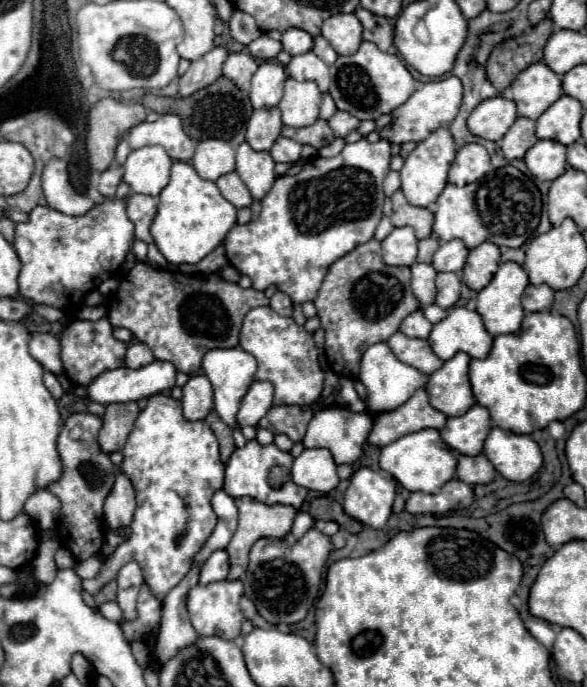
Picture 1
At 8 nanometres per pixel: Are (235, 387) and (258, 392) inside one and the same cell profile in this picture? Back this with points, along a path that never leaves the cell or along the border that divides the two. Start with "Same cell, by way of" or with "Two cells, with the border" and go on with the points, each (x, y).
Two cells, with the border (244, 428), (242, 425), (238, 424), (237, 413), (239, 412), (243, 397), (247, 394), (249, 387), (253, 384), (253, 381), (255, 379)

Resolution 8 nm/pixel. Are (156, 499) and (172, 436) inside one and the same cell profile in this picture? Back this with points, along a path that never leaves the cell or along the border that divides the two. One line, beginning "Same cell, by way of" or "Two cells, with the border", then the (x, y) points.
Same cell, by way of (174, 467)

